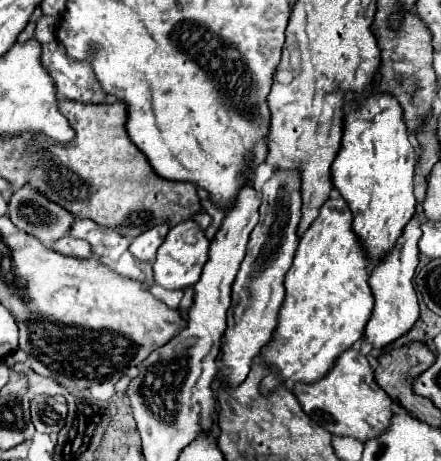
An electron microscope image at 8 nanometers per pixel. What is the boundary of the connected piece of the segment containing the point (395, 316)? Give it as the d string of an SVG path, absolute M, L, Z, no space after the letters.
M413 218L401 238L397 240L397 246L379 262L375 264L371 278L369 278L369 286L375 298L375 308L371 314L371 320L365 326L365 334L363 340L371 346L371 348L385 348L391 342L395 342L397 338L405 336L415 322L419 320L419 304L417 304L417 294L413 288L413 274L417 268L417 260L419 260L419 250L417 250L417 240L421 238L421 230L419 230L419 222Z

